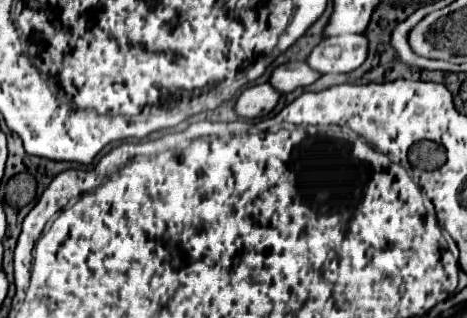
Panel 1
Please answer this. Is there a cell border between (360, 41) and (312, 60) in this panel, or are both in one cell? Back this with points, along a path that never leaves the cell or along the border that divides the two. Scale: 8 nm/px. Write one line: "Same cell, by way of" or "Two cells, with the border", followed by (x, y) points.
Same cell, by way of (359, 40), (324, 44)

